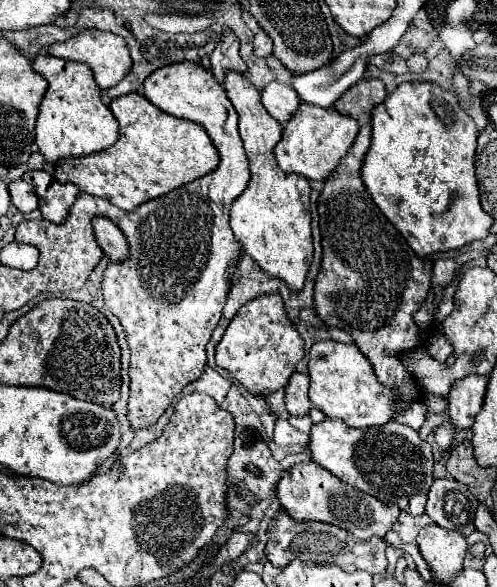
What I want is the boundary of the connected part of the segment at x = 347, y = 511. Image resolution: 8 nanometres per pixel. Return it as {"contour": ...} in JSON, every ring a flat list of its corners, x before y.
{"contour":[[313,461,293,465,291,471,283,471,281,481,277,483,277,499,281,509,289,513,289,517,297,521,321,521,331,523,341,529,347,529,357,539,371,539,371,537,385,537,385,533,395,523,401,509,397,505,387,505,367,495,351,485,345,485,341,479,325,471]]}

